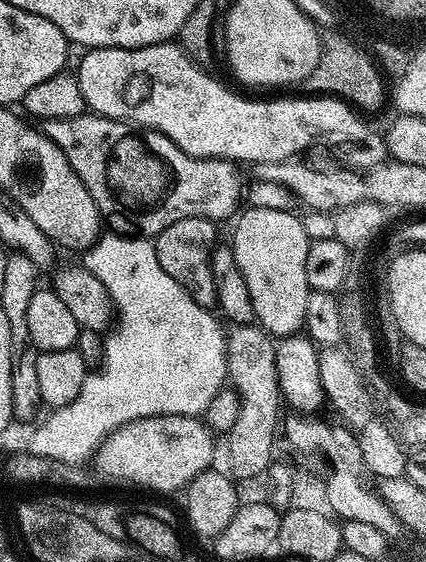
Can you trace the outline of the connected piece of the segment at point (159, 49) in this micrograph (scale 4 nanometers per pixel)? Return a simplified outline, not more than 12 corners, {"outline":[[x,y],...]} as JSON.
{"outline":[[182,46],[88,49],[90,113],[190,158],[367,170],[384,137],[330,96],[242,98]]}

